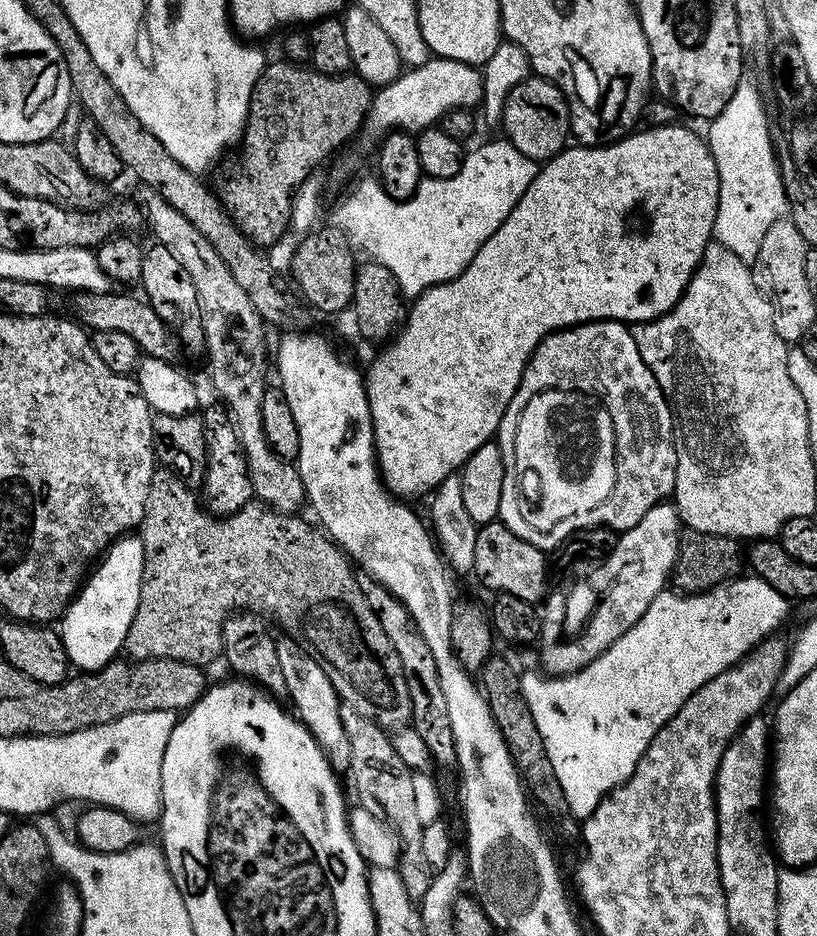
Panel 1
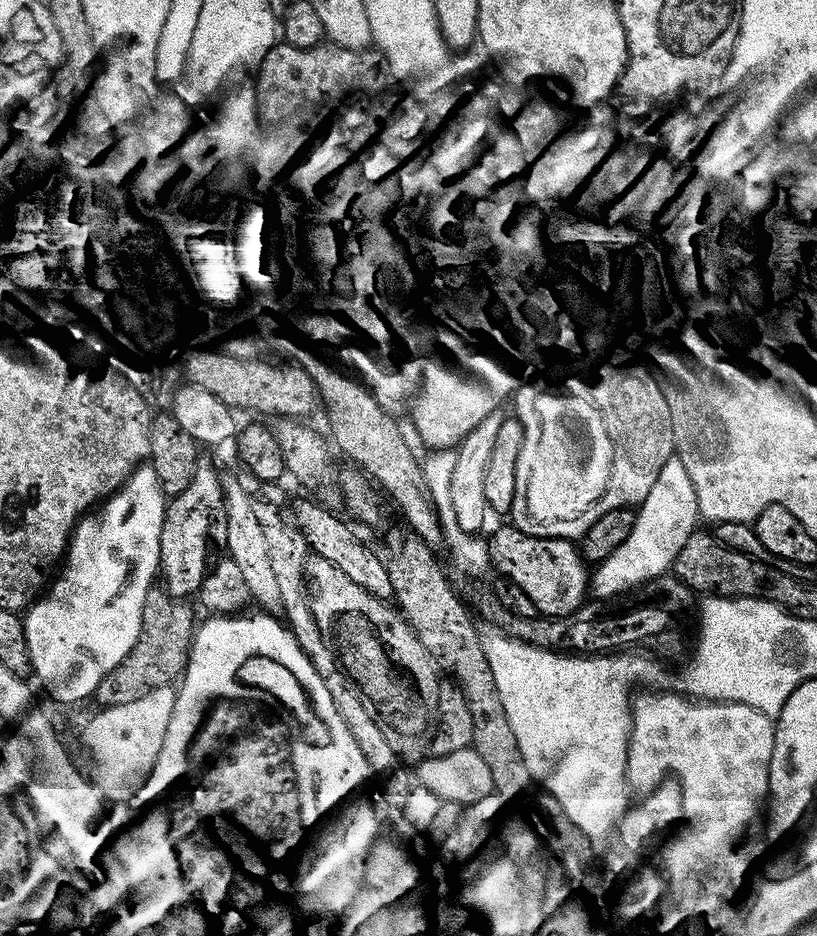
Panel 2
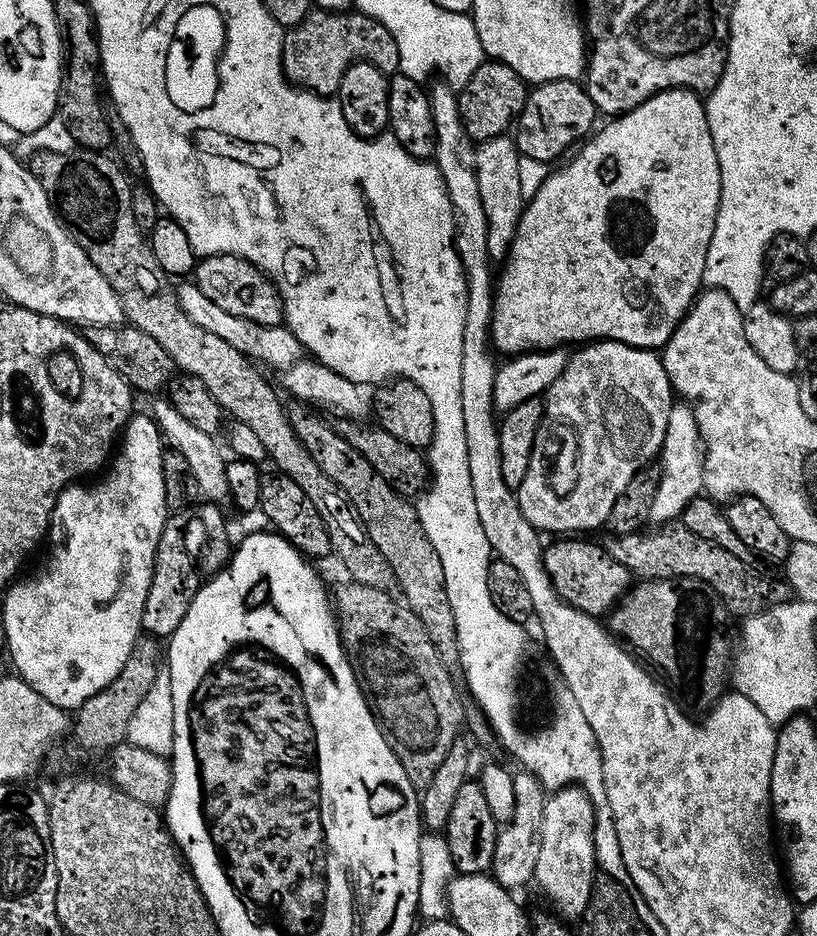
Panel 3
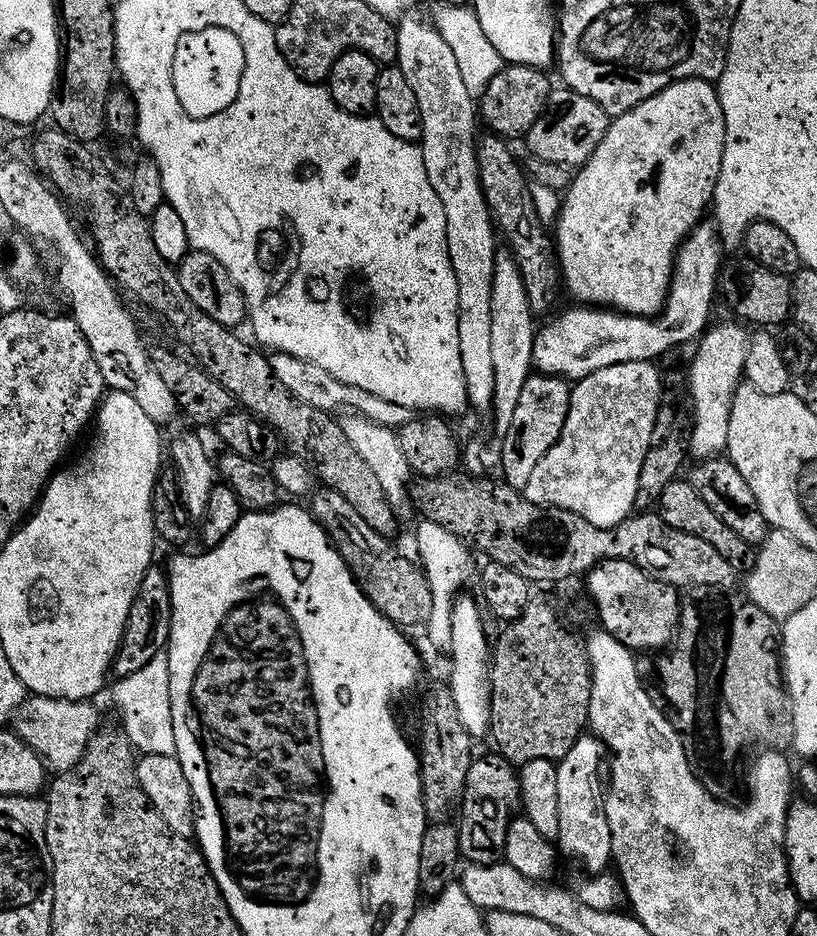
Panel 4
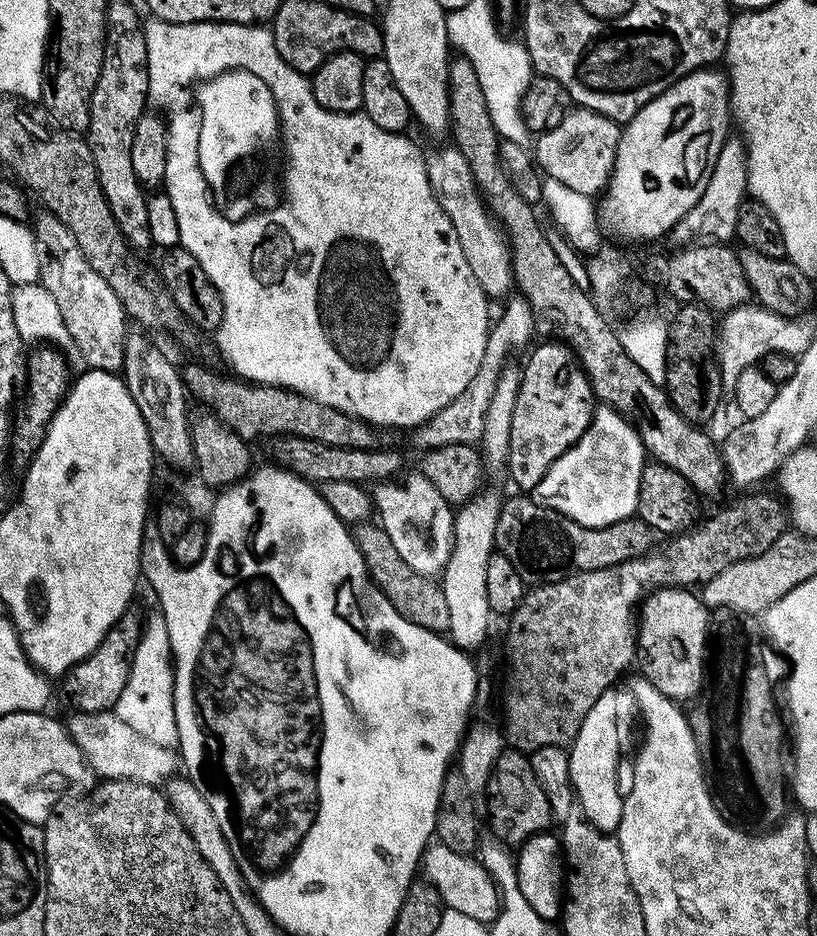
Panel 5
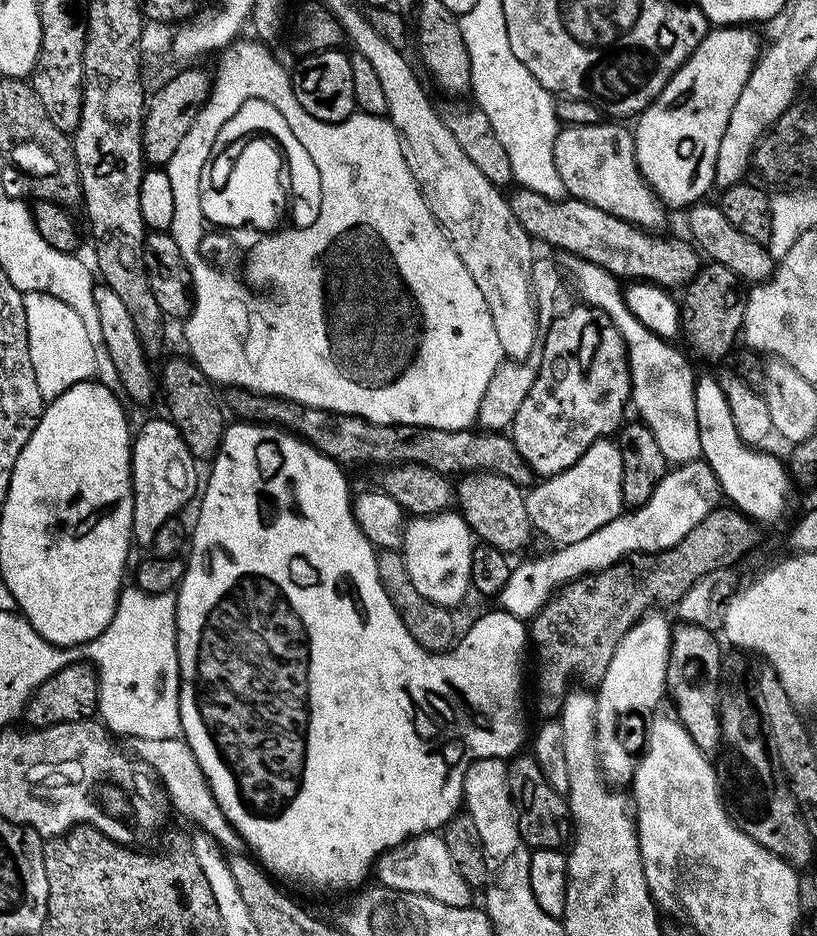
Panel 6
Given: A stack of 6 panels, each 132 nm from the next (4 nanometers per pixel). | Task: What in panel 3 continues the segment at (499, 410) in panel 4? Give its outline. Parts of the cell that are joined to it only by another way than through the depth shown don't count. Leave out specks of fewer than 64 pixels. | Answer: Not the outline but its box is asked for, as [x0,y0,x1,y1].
[475,134,526,262]

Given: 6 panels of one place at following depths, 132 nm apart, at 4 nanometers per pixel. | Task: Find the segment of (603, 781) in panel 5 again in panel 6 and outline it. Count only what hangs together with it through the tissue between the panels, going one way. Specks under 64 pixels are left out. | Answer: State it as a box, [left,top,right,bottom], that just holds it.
[595,611,673,786]

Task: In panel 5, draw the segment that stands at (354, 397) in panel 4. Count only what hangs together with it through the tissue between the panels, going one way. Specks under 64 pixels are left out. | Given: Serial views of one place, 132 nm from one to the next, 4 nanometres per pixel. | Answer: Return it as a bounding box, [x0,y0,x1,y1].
[411,295,536,450]

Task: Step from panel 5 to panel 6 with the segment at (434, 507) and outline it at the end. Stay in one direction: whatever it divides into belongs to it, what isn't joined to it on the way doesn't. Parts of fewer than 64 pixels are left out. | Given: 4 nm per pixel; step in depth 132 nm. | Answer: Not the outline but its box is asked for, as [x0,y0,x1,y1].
[402,510,477,610]

